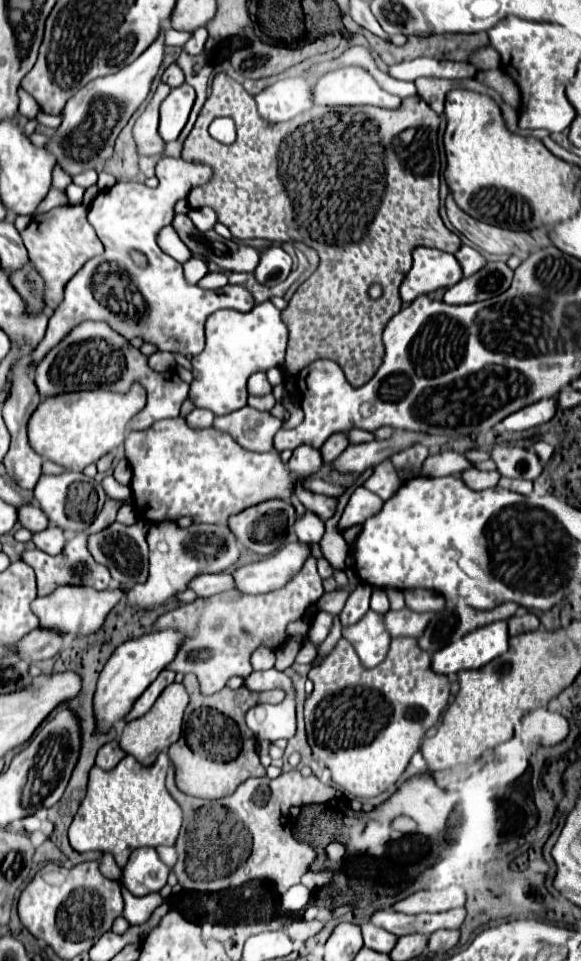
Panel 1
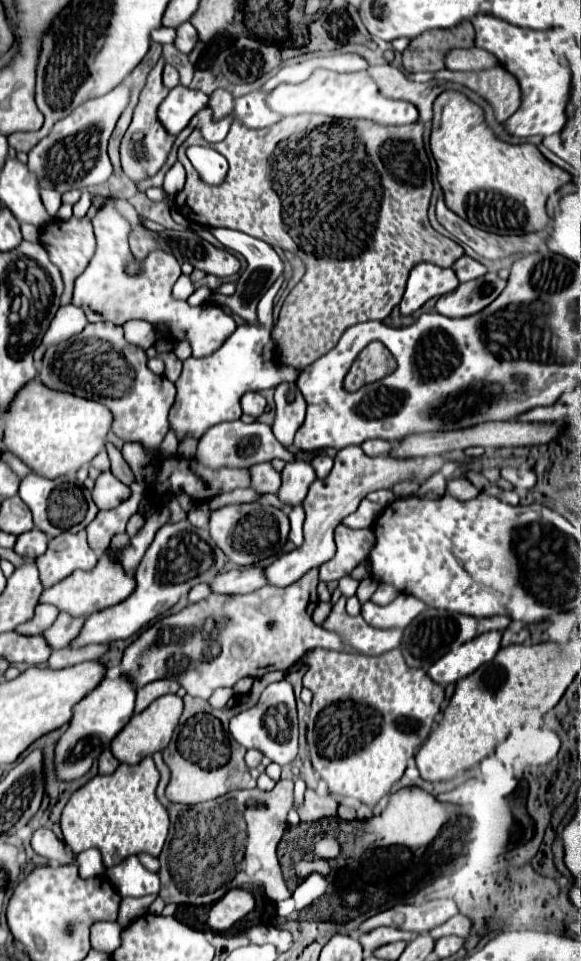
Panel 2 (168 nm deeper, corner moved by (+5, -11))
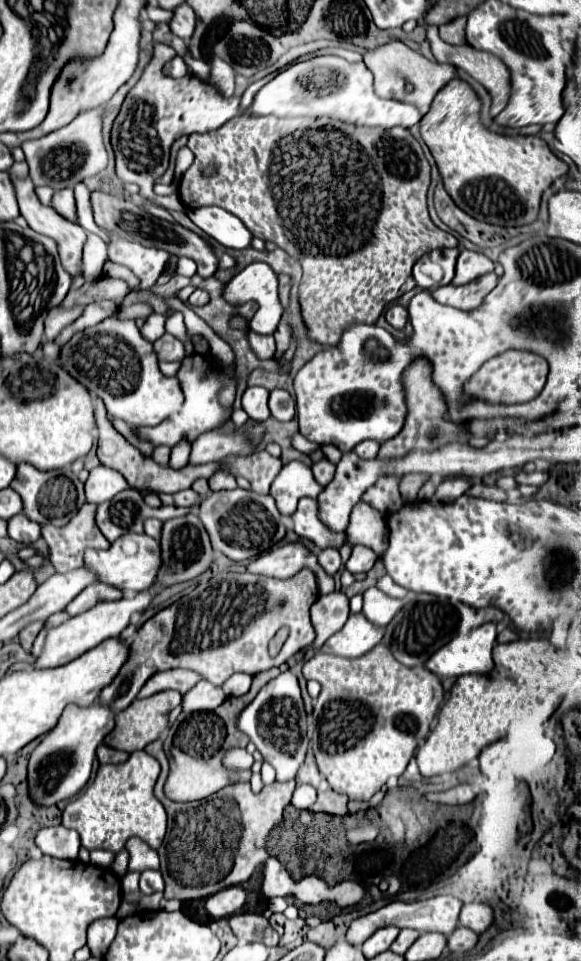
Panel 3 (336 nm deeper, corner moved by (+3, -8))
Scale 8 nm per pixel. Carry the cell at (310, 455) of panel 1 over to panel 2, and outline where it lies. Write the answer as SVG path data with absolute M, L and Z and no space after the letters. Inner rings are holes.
M292 461L286 463L282 469L282 487L278 491L278 497L284 503L298 505L306 497L308 485L316 479L316 471L310 463L306 461Z

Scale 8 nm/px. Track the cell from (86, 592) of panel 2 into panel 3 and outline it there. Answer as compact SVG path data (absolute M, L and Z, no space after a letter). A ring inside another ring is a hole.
M124 534L108 550L86 550L86 566L98 574L100 582L112 584L124 592L142 592L154 586L162 566L160 544L148 534Z

